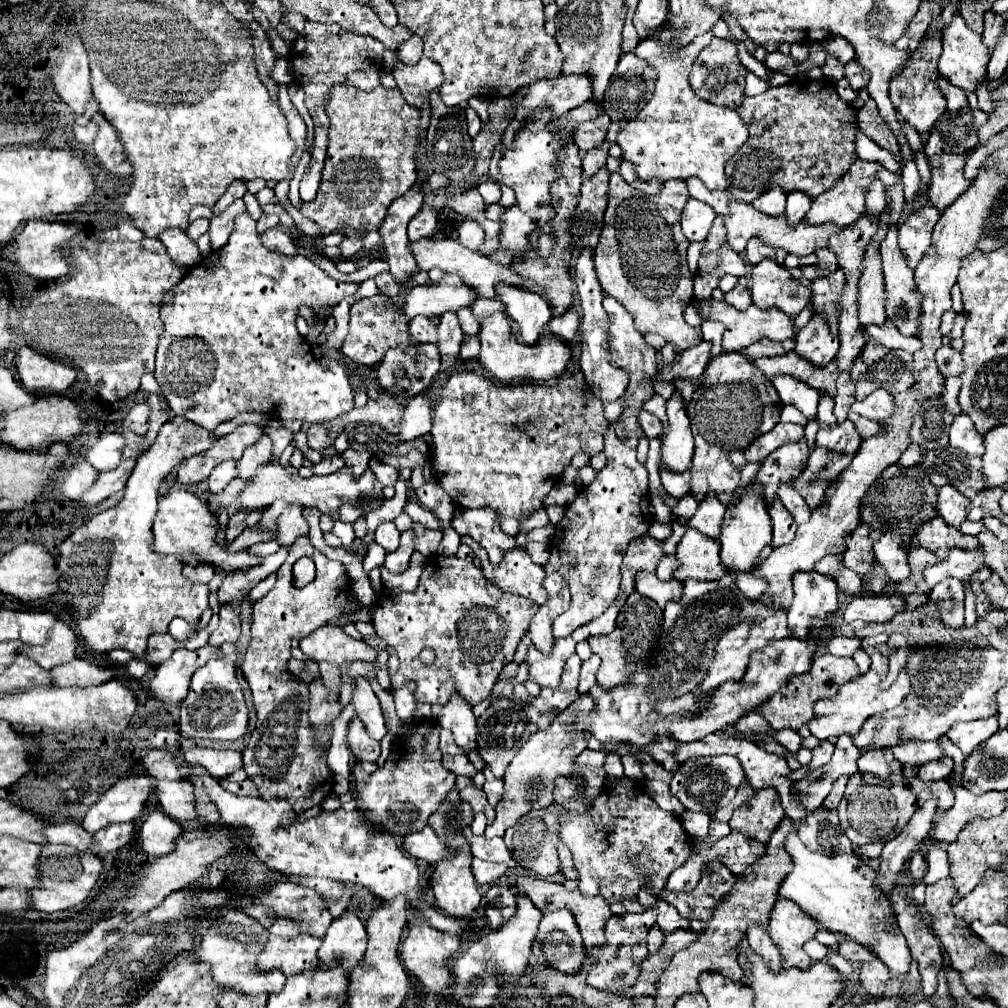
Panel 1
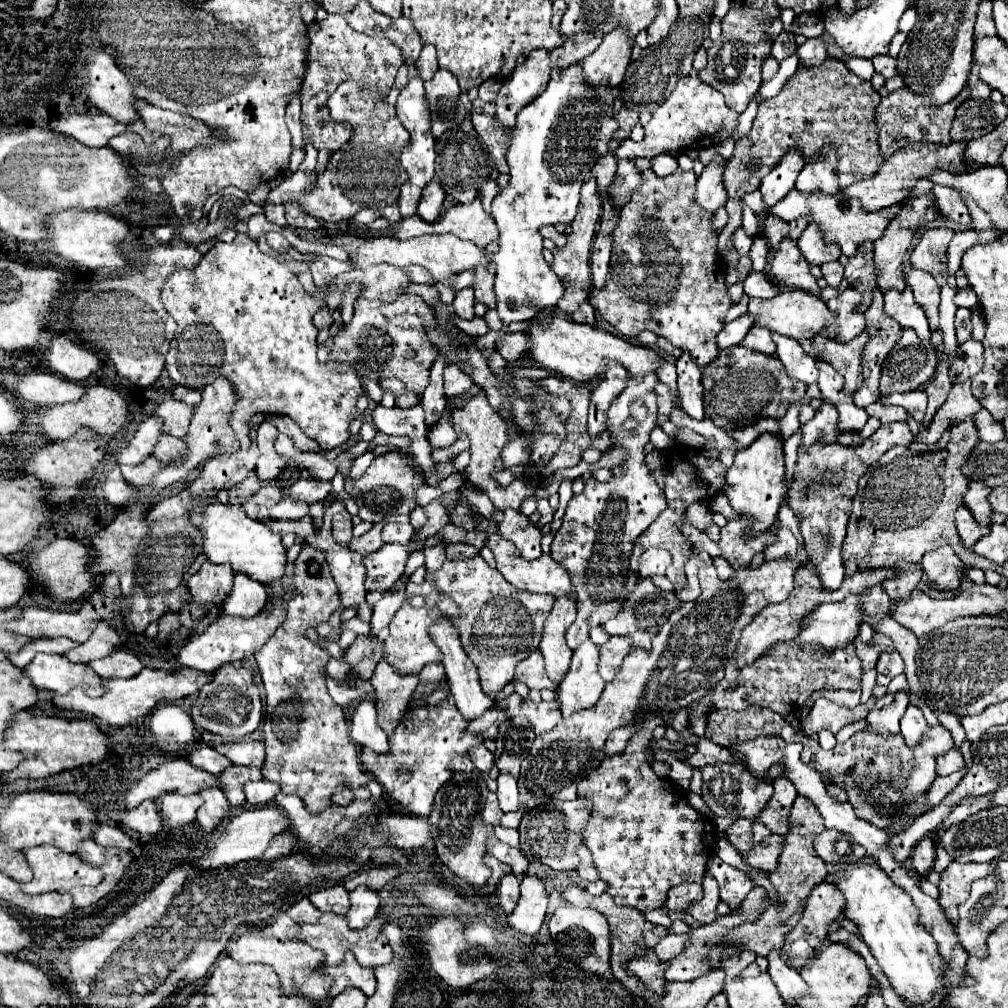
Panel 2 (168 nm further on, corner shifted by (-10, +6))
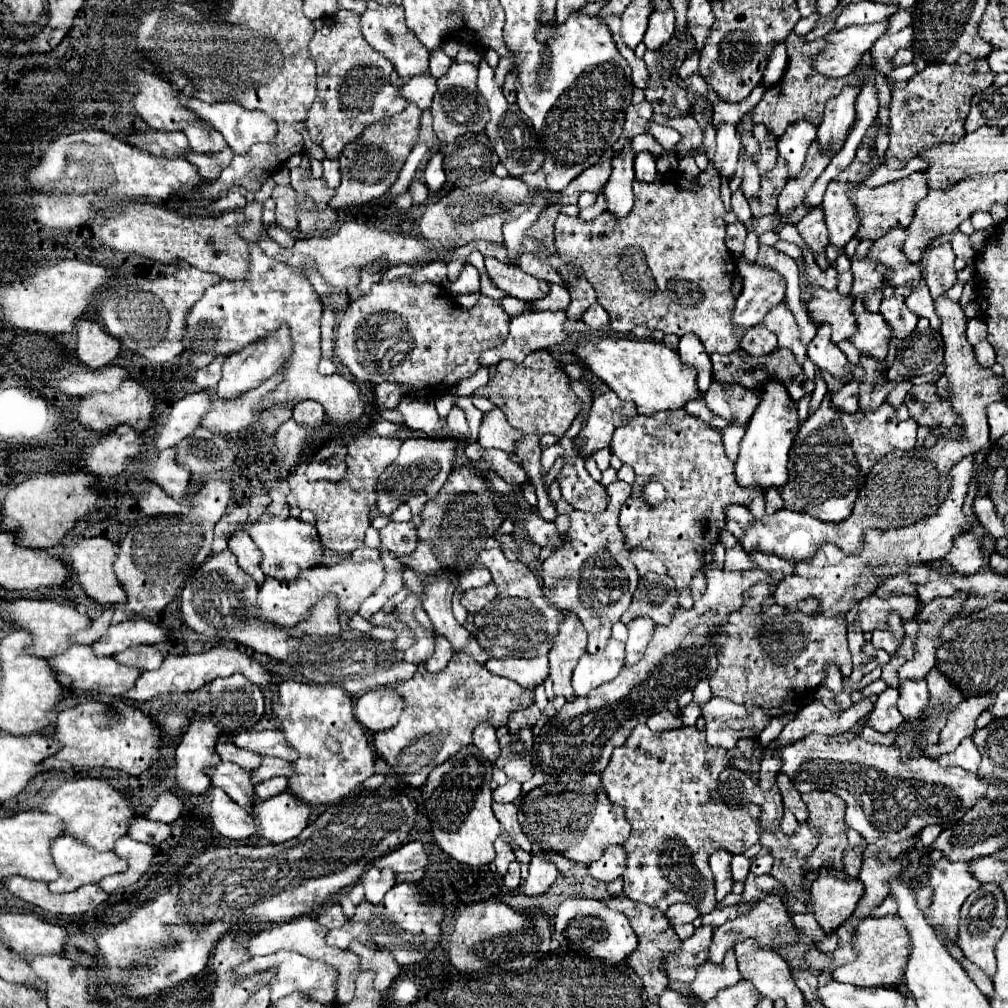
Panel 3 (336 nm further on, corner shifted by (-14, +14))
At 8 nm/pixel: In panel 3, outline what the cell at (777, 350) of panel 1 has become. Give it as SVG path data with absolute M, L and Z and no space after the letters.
M756 325L744 335L744 339L740 343L740 349L744 349L746 353L750 353L754 357L768 355L776 349L776 337L764 325Z

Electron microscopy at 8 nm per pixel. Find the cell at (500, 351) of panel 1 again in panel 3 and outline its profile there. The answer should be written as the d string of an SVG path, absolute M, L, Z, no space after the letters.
M600 335L578 345L574 355L620 399L632 401L640 415L652 417L658 411L674 411L684 407L688 401L702 397L696 385L696 369L684 365L674 349L658 341Z

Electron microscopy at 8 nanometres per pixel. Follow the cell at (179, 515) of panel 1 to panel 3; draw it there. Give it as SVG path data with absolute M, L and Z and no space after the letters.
M266 515L262 517L264 521L260 523L248 523L248 525L236 525L236 529L246 527L250 529L250 535L256 543L256 547L264 553L264 561L262 561L262 569L264 575L270 575L274 579L298 579L302 571L312 569L316 565L322 563L322 555L324 555L324 547L320 543L320 535L316 531L314 525L302 521L302 519L280 519L274 515Z

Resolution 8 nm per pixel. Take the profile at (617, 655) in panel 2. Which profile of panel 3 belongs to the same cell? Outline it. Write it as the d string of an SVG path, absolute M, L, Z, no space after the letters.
M638 617L628 623L628 641L626 641L626 665L634 665L642 659L648 641L654 633L654 621L650 617Z

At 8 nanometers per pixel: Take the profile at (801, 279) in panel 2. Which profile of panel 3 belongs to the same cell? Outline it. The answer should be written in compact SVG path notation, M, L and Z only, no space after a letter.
M822 205L814 207L796 227L798 227L802 239L810 245L810 249L812 249L818 265L822 269L828 269L828 261L826 261L826 255L824 255L824 249L828 245L828 229L826 229Z

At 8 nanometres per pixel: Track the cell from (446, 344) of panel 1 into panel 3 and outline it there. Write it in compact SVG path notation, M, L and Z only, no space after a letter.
M466 265L460 273L460 277L452 283L446 285L450 289L450 293L454 295L462 295L462 293L478 293L480 291L480 273L476 267Z

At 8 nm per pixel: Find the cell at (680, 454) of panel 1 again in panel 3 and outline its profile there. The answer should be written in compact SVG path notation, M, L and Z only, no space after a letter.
M682 335L680 337L680 345L678 345L678 355L682 359L682 363L692 365L698 371L698 389L702 393L706 393L706 389L712 383L712 361L706 355L702 343L698 341L696 335Z

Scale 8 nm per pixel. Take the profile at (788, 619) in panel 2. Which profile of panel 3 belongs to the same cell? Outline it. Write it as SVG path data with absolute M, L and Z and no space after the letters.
M974 455L964 457L962 461L958 461L952 467L952 471L950 471L950 477L952 477L950 493L938 505L934 515L930 515L930 517L926 517L918 523L898 527L898 529L870 529L864 535L864 549L856 555L848 555L836 545L824 545L822 549L818 549L814 553L814 557L794 563L794 573L788 575L776 587L774 601L782 607L792 609L792 607L796 607L798 601L802 601L806 597L816 597L820 601L822 609L824 609L824 615L840 615L840 613L848 611L852 597L864 599L866 595L870 595L876 589L878 581L884 579L886 575L904 573L906 567L912 565L912 563L930 563L930 561L944 559L944 555L952 547L954 537L958 537L958 535L966 533L966 529L970 529L970 523L968 523L968 519L962 511L968 489L974 483L978 483L976 497L986 497L988 489L990 489L992 469L988 467L988 463L984 459L980 471L976 471L974 459L976 459Z

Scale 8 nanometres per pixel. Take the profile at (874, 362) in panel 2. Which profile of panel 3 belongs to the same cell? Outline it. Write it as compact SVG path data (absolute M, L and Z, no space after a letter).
M886 297L880 305L880 313L888 321L888 325L892 325L892 341L885 359L889 368L896 357L898 341L908 337L916 329L918 315L906 307L902 297Z

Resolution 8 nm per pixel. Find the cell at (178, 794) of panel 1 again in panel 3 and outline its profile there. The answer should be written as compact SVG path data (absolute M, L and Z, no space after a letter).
M212 789L210 819L220 835L234 841L250 839L256 833L256 823L250 811L234 803L222 789Z

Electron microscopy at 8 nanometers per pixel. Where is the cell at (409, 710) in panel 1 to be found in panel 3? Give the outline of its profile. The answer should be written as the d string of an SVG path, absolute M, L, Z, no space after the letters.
M436 635L436 649L434 649L432 657L428 657L424 661L424 667L428 671L432 671L432 673L442 671L448 665L448 661L452 659L452 655L454 655L454 647L450 645L450 641L446 637L442 637L442 635Z

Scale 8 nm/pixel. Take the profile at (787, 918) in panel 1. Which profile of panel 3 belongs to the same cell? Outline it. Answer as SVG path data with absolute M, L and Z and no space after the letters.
M830 863L820 869L810 887L814 897L812 913L826 935L834 933L854 913L860 897L864 895L860 879L840 879L828 869L832 869Z

